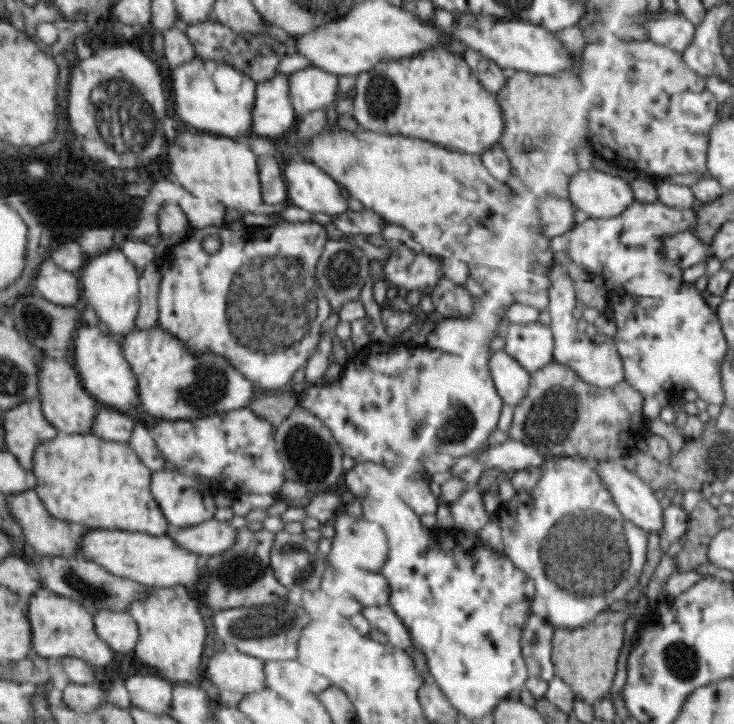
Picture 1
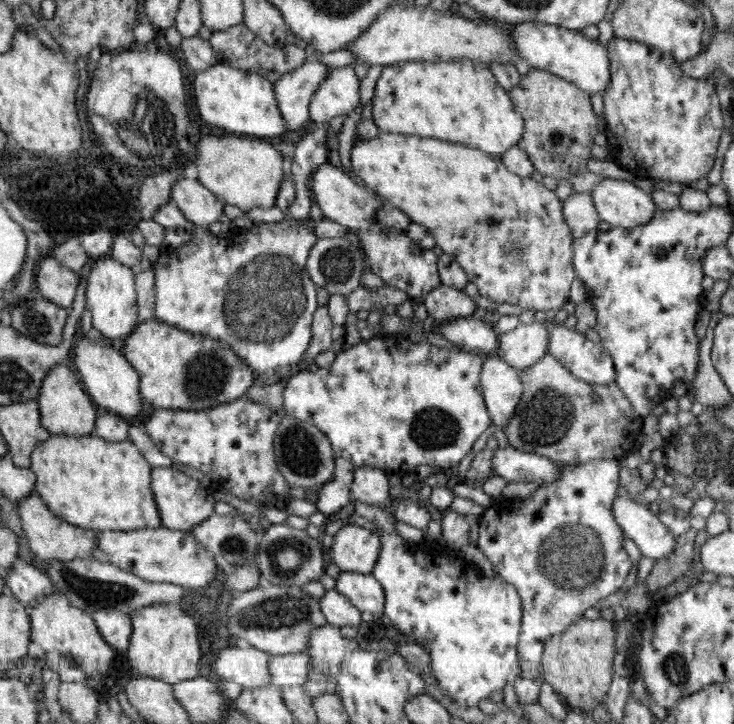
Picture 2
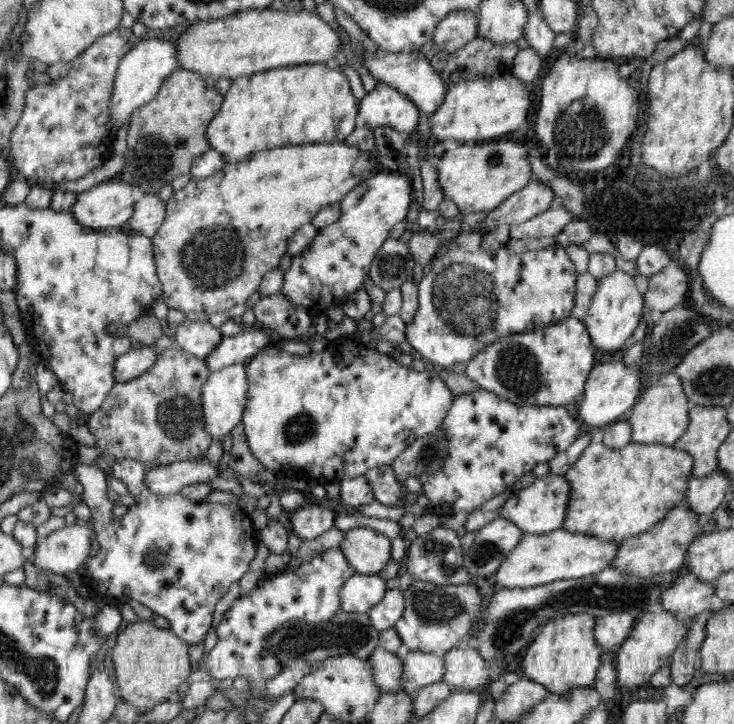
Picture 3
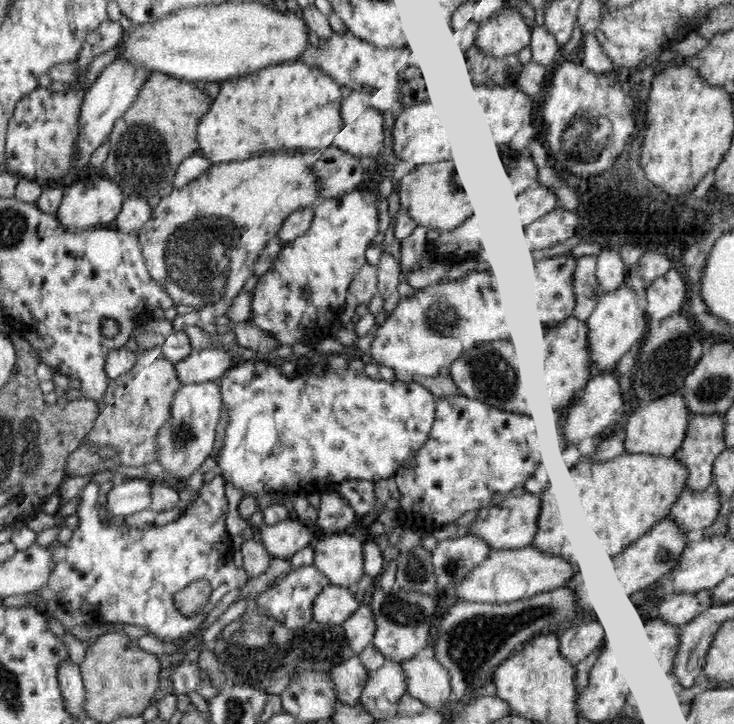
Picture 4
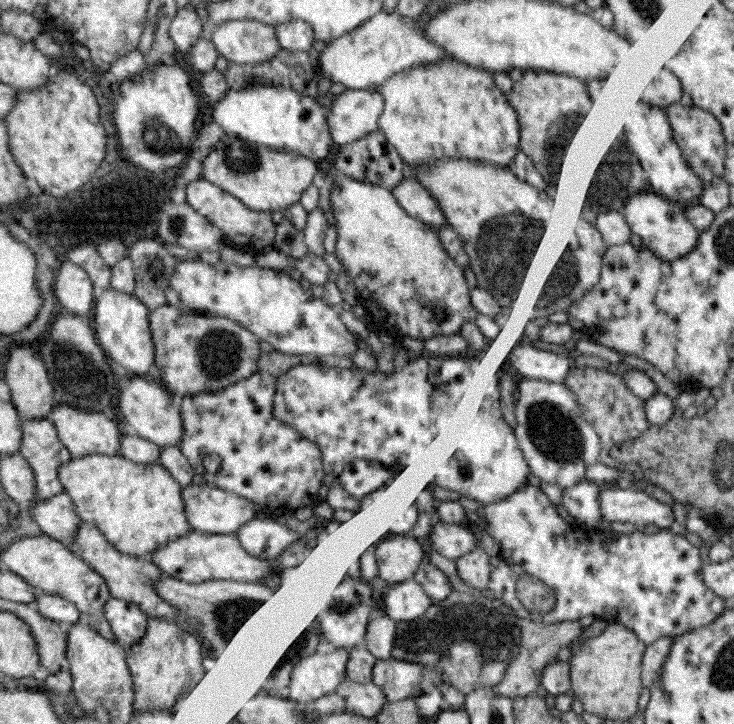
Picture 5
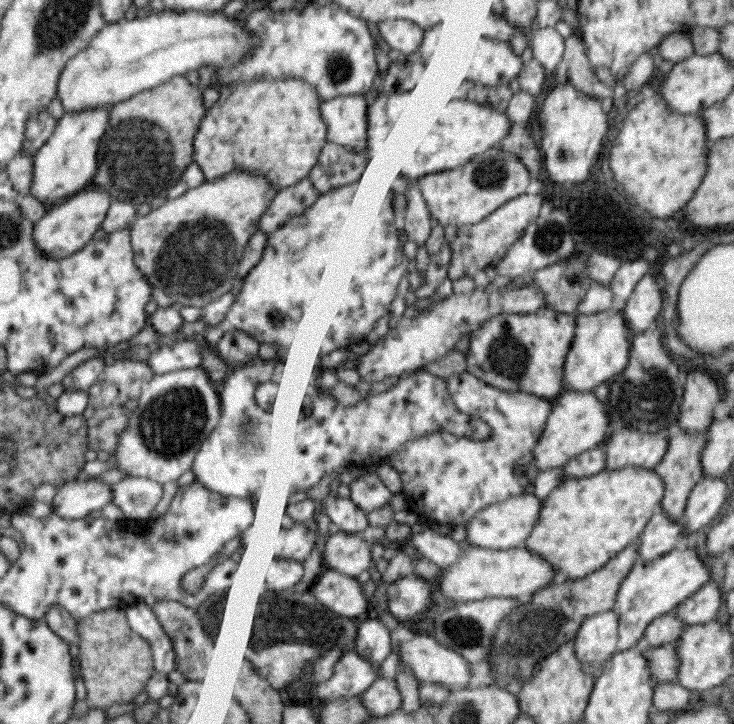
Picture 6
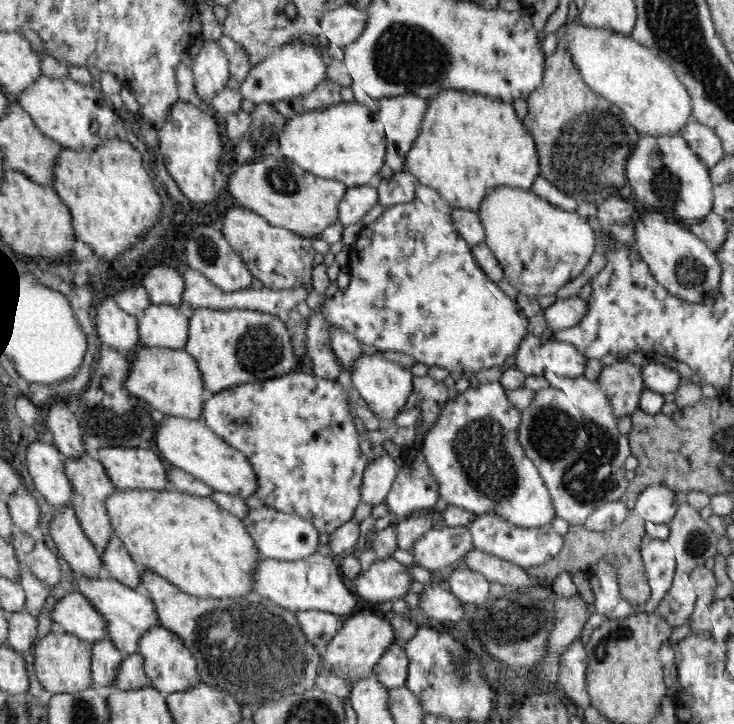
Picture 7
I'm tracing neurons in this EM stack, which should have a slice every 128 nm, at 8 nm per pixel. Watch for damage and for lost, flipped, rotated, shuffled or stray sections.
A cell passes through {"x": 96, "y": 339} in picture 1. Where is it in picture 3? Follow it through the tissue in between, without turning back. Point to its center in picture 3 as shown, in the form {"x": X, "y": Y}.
{"x": 609, "y": 389}

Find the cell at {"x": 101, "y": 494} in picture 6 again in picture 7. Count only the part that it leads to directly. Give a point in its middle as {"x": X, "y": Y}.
{"x": 658, "y": 506}

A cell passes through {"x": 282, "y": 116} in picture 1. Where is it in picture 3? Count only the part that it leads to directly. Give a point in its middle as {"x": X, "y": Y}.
{"x": 407, "y": 73}

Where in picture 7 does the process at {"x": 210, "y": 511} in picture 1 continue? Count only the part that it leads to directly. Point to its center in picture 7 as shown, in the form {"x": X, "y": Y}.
{"x": 284, "y": 536}

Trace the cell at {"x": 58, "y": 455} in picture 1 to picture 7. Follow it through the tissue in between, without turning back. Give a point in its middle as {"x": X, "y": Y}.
{"x": 190, "y": 539}

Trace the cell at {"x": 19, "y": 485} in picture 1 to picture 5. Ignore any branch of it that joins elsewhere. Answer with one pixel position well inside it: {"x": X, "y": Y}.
{"x": 57, "y": 517}

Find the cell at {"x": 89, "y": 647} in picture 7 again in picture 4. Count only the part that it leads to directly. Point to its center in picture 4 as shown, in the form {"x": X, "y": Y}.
{"x": 731, "y": 654}

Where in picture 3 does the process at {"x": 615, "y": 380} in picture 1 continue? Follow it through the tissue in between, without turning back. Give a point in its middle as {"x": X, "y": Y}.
{"x": 133, "y": 363}

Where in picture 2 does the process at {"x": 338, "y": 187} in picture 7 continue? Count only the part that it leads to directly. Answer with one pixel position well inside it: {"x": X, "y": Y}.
{"x": 242, "y": 170}

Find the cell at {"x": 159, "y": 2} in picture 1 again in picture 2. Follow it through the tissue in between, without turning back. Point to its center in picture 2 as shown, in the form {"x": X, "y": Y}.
{"x": 189, "y": 22}

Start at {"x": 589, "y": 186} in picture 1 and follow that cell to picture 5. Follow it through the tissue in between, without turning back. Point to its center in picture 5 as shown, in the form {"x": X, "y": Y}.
{"x": 663, "y": 226}

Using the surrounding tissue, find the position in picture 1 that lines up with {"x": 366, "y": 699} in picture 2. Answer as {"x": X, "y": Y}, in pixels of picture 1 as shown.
{"x": 381, "y": 696}

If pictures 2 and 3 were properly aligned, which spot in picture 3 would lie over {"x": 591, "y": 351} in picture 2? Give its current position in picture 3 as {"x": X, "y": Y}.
{"x": 142, "y": 351}

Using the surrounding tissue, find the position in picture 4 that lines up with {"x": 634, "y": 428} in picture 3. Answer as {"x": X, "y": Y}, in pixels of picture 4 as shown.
{"x": 639, "y": 431}

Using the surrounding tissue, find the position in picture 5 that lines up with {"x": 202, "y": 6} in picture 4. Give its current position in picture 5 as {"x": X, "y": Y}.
{"x": 509, "y": 0}

